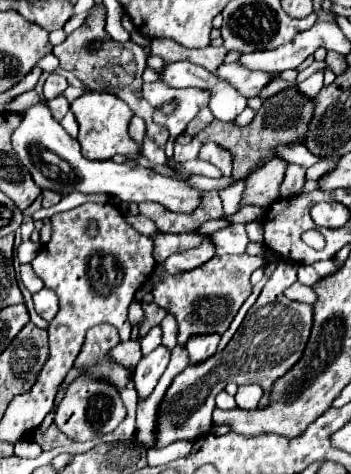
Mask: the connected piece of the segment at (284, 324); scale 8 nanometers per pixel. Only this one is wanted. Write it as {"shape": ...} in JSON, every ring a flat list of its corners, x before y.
{"shape":[[276,270,272,278,262,288,258,300,244,316,244,332,240,338,244,342,228,344,216,356,204,360,204,364,188,366,182,374,178,374,168,386,156,418,156,444,154,448,164,448,176,440,198,440,208,434,212,428,212,410,214,398,220,390,226,388,228,382,236,384,258,384,264,388,262,406,268,404,268,392,272,382,286,374,296,360,302,356,308,334,312,328,312,306,290,302,282,290,276,288]]}

